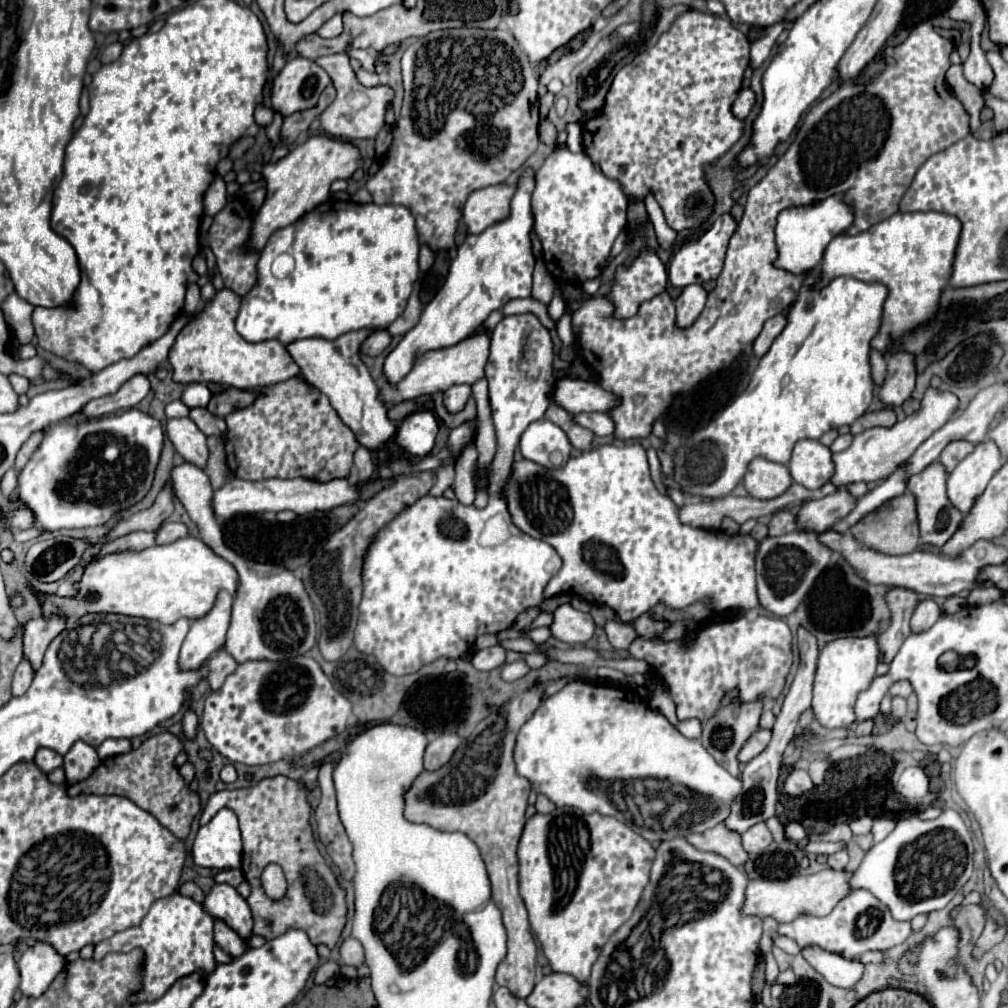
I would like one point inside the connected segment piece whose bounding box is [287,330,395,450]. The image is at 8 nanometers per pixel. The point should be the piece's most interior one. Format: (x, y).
(333, 366)

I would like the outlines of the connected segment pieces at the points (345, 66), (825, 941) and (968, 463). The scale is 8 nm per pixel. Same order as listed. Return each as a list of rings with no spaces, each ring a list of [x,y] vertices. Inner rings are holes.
[[[331,54],[331,56],[321,56],[315,60],[323,70],[331,76],[333,86],[337,90],[335,100],[319,114],[321,128],[325,130],[327,136],[333,136],[337,140],[369,140],[375,138],[377,132],[385,126],[385,106],[387,102],[393,100],[393,90],[389,86],[377,86],[377,88],[365,88],[359,84],[355,78],[353,68],[349,66],[349,56],[347,54]]]
[[[851,890],[827,916],[799,916],[789,924],[779,924],[779,934],[793,938],[801,948],[809,944],[817,944],[827,952],[839,954],[843,958],[855,958],[869,950],[887,950],[897,944],[903,944],[911,934],[909,922],[899,922],[891,918],[889,908],[879,902],[869,890]],[[863,916],[863,932],[857,922]]]
[[[985,440],[975,450],[959,462],[959,466],[947,478],[947,498],[961,512],[969,514],[975,500],[985,492],[989,480],[1003,466],[999,448]]]

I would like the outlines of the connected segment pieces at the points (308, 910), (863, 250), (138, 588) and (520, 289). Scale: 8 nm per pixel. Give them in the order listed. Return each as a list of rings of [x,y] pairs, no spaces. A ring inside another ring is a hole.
[[[275,776],[261,780],[251,788],[215,792],[201,812],[200,826],[207,824],[221,808],[231,808],[239,818],[239,828],[243,834],[241,868],[247,882],[251,884],[251,896],[247,898],[247,904],[253,914],[253,934],[273,940],[291,928],[301,928],[309,934],[313,944],[335,948],[347,920],[345,892],[339,888],[335,874],[315,844],[313,830],[309,826],[311,808],[305,788],[297,780]],[[271,862],[279,864],[287,876],[289,886],[283,900],[263,900],[261,872]]]
[[[897,212],[855,236],[835,236],[825,248],[821,276],[815,288],[823,288],[839,276],[853,276],[863,282],[887,286],[889,294],[883,306],[881,328],[871,340],[875,350],[885,352],[891,344],[889,338],[911,330],[911,326],[919,326],[923,318],[931,318],[931,310],[935,310],[935,302],[939,302],[939,290],[947,286],[947,274],[951,274],[951,258],[955,258],[959,230],[961,222],[949,214]]]
[[[185,536],[165,546],[151,546],[139,554],[109,554],[87,566],[75,598],[39,596],[39,600],[43,614],[55,614],[59,610],[59,614],[71,618],[91,612],[115,612],[173,624],[179,618],[203,618],[213,608],[221,590],[235,596],[237,586],[239,574],[233,564],[217,556],[201,538]]]
[[[525,168],[517,180],[517,192],[511,198],[509,216],[481,234],[467,236],[457,250],[457,258],[449,266],[447,280],[437,296],[425,306],[417,326],[409,330],[397,348],[385,358],[383,372],[389,382],[399,382],[411,370],[411,362],[429,350],[455,346],[471,336],[493,310],[501,310],[509,300],[529,298],[532,291],[535,256],[531,250],[533,212],[531,194],[535,188],[535,170]]]

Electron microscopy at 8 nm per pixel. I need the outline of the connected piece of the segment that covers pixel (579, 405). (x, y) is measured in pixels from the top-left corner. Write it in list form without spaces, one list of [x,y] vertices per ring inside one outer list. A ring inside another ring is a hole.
[[[575,378],[559,380],[555,384],[551,400],[569,410],[571,414],[609,412],[621,402],[613,392],[603,390],[597,382],[585,382]]]

